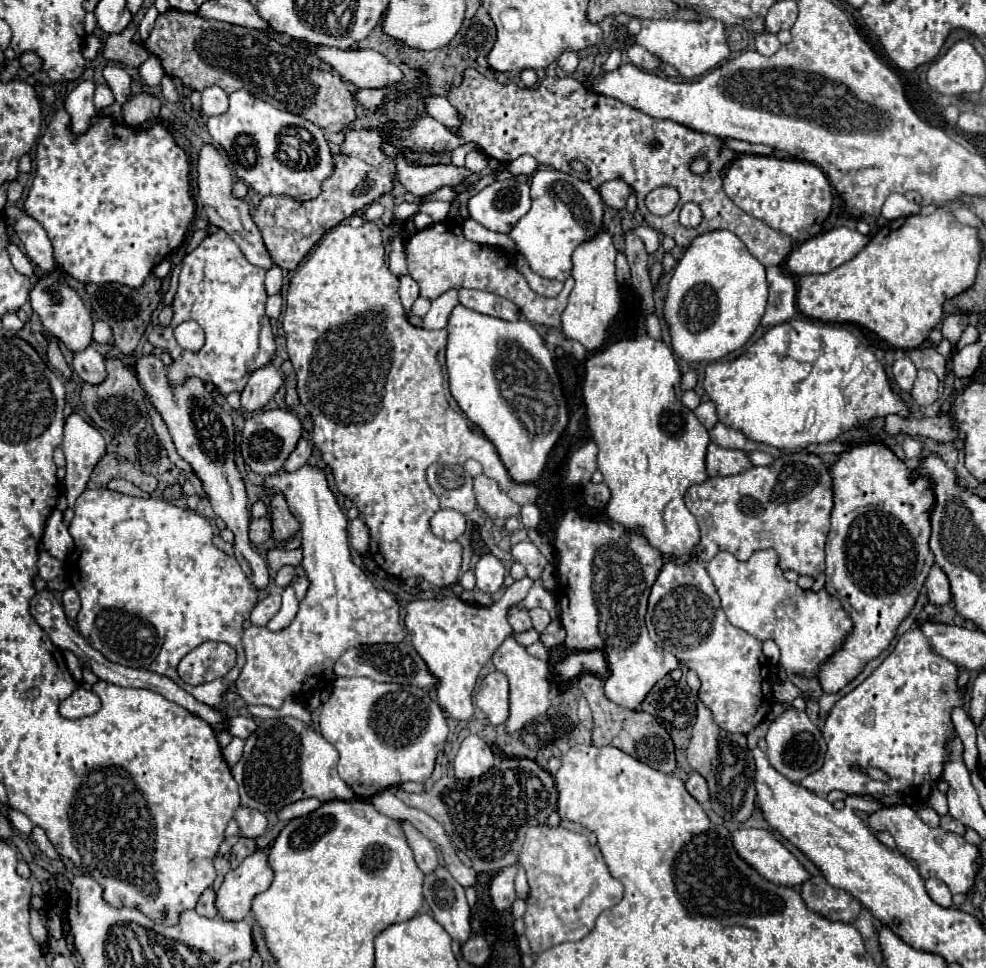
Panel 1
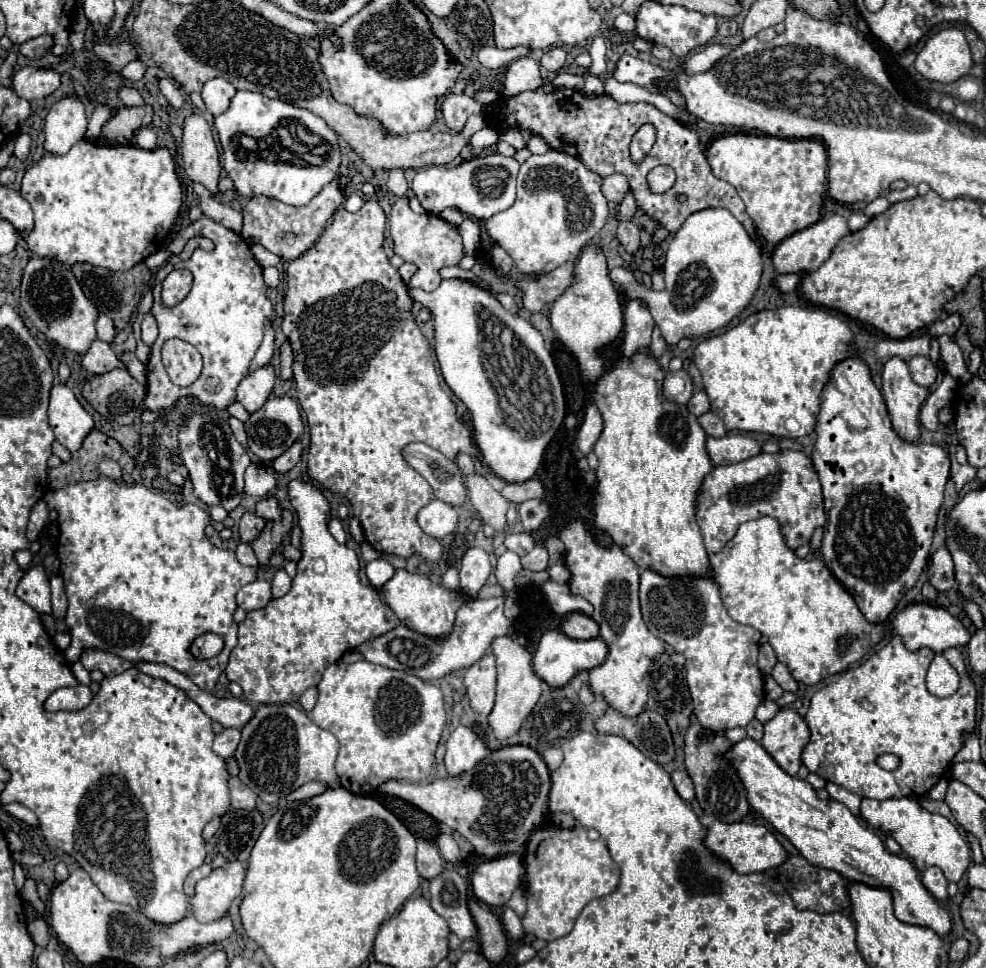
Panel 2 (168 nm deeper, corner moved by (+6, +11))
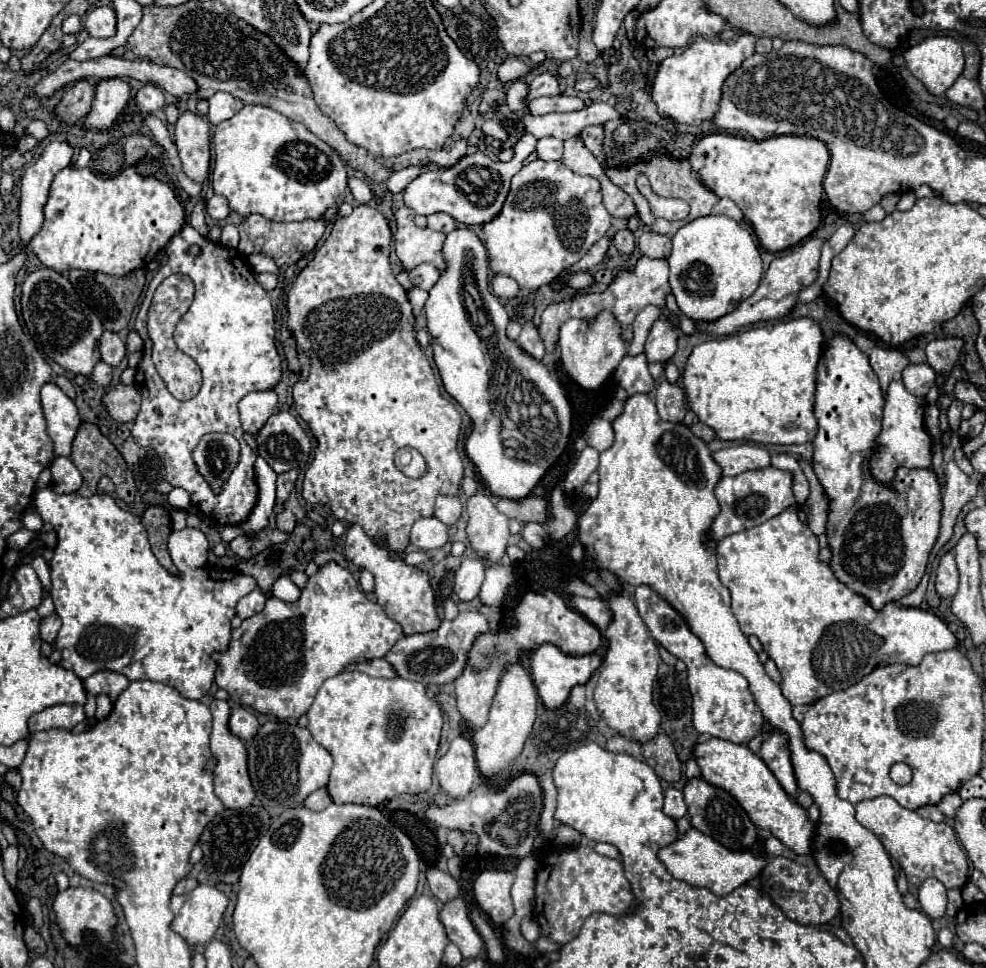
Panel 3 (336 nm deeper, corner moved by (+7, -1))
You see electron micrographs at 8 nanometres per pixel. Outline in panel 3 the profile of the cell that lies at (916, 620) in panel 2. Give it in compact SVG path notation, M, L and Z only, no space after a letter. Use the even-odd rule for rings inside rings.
M789 506L787 510L783 510L781 514L777 514L775 518L751 528L751 530L743 530L743 532L737 532L737 534L731 534L727 538L723 538L719 544L717 544L717 562L719 562L719 580L723 584L727 584L729 592L731 592L731 608L733 608L733 614L741 626L741 632L745 636L757 636L763 650L769 654L771 660L775 660L783 680L781 680L781 690L783 690L783 696L791 702L791 704L811 704L823 696L829 696L833 692L839 692L839 690L847 690L849 686L857 684L859 680L863 680L877 664L897 664L897 662L903 662L903 664L909 664L909 666L917 666L925 654L931 654L931 652L941 652L941 650L949 650L949 648L955 648L957 646L957 638L951 634L951 630L947 628L947 624L935 616L933 612L927 612L927 610L921 610L921 608L903 608L899 606L897 602L889 602L885 604L881 610L875 610L869 600L853 590L849 590L843 582L839 582L831 570L829 564L821 562L819 560L819 542L817 542L817 536L809 530L809 526L805 522L799 520L799 510L795 506Z

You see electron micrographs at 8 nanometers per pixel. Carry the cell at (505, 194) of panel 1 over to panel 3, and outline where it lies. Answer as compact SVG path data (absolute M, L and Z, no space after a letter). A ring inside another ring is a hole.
M525 134L515 144L515 156L509 162L491 160L483 152L473 152L463 156L455 166L439 168L439 170L425 170L419 174L413 182L409 182L403 190L405 206L413 208L415 214L435 214L435 212L447 212L457 222L463 222L467 226L477 226L493 220L497 212L501 210L501 204L505 202L505 196L509 192L511 176L517 174L523 166L523 160L535 150L537 138L533 134Z

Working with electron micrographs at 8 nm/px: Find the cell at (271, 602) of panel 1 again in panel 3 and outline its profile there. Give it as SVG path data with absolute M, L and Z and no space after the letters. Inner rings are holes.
M257 588L257 590L253 590L253 592L249 592L247 596L243 596L239 602L237 602L237 616L239 618L249 618L249 616L255 616L255 614L259 614L261 610L263 610L263 606L265 606L265 600L267 600L267 596Z

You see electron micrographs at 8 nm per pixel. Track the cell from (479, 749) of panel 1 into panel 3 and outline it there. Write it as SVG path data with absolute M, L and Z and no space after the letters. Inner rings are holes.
M455 738L449 750L435 764L435 774L439 778L441 788L453 796L463 798L471 792L473 784L479 782L477 762L473 756L473 746L465 738Z

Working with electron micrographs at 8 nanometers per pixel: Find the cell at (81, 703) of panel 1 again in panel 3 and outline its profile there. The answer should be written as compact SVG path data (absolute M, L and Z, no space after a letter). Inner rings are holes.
M57 704L57 706L49 706L49 708L33 714L29 718L29 730L31 732L51 730L51 728L71 730L83 720L85 720L83 706L79 706L79 704Z

